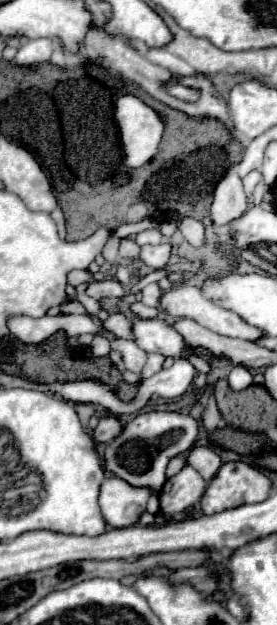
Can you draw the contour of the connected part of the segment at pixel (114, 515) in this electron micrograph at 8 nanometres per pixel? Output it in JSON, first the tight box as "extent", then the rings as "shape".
{"extent":[100,476,150,528],"shape":[[[116,476],[106,478],[100,486],[100,510],[102,510],[108,526],[112,526],[112,528],[126,528],[126,526],[136,524],[140,514],[146,512],[148,498],[150,498],[150,492],[146,488],[134,488]]]}

